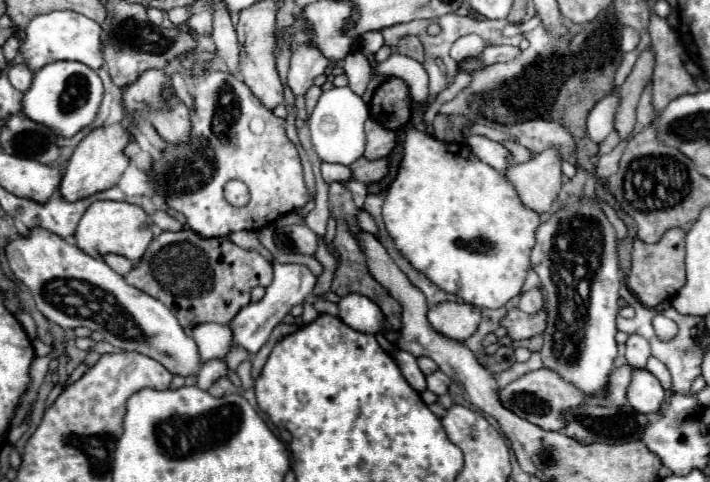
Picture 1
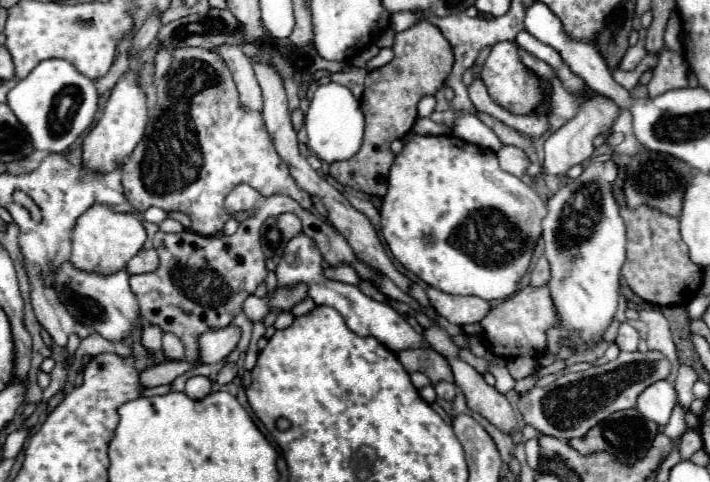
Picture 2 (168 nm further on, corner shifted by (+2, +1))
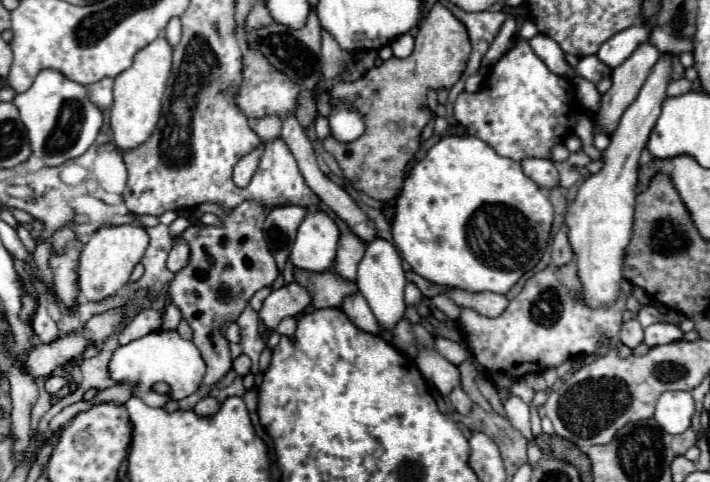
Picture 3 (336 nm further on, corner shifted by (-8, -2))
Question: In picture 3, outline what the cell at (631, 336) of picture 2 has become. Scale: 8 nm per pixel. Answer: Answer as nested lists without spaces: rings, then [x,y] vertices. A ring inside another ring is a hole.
[[[630,319],[630,321],[622,323],[622,329],[620,329],[618,339],[620,339],[626,347],[636,349],[636,347],[644,341],[644,329],[642,329],[642,325],[640,325],[636,319]]]

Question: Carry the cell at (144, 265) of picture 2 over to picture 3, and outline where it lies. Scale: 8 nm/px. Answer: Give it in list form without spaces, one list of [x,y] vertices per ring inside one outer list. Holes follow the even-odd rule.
[[[176,241],[176,247],[172,247],[172,251],[168,255],[168,261],[166,261],[168,271],[172,271],[172,273],[180,271],[188,263],[188,253],[190,253],[188,245],[184,241]]]

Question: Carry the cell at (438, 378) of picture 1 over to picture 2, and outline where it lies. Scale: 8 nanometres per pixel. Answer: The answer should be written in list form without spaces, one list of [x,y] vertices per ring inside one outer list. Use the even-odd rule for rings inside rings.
[[[438,382],[438,384],[434,384],[434,388],[436,388],[438,398],[442,398],[446,402],[452,402],[456,396],[456,386],[450,382]]]

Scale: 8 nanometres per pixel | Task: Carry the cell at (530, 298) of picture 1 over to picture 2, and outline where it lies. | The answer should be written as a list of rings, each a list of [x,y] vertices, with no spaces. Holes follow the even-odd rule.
[[[542,256],[542,258],[536,262],[534,270],[530,272],[530,286],[538,288],[540,284],[546,284],[548,280],[550,280],[550,264],[548,264],[548,260]]]

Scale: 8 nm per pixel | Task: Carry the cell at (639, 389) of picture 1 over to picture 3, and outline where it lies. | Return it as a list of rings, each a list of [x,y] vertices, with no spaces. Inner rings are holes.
[[[666,391],[656,403],[654,419],[666,433],[680,435],[690,427],[692,415],[694,401],[688,391]]]

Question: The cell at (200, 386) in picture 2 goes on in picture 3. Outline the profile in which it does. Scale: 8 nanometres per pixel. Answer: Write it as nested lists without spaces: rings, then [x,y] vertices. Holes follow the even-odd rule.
[[[210,395],[202,397],[202,399],[196,403],[196,407],[194,407],[194,411],[196,411],[198,415],[202,415],[202,417],[214,415],[218,409],[220,409],[220,403],[218,403],[214,397],[210,397]]]

